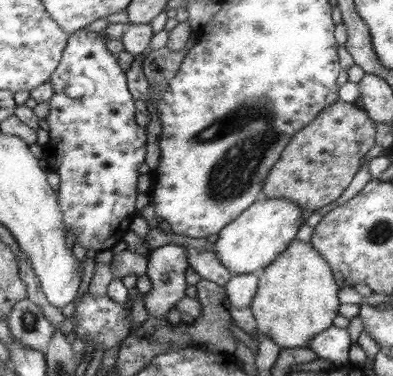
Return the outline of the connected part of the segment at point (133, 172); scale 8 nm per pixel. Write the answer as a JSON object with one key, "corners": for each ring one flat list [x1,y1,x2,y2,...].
{"corners":[[78,29,70,34,66,49,50,82,54,87,50,99,50,112,46,117,49,125,50,141,41,147,51,167,60,177,59,199,63,210,63,223,66,233,75,235,75,244,81,244,87,251,112,250,121,237,129,231,129,223,135,211,135,193,139,181,139,169,146,163,145,129,135,123,135,101,129,90,129,80,123,71,118,56,111,54,106,39,99,32]]}

